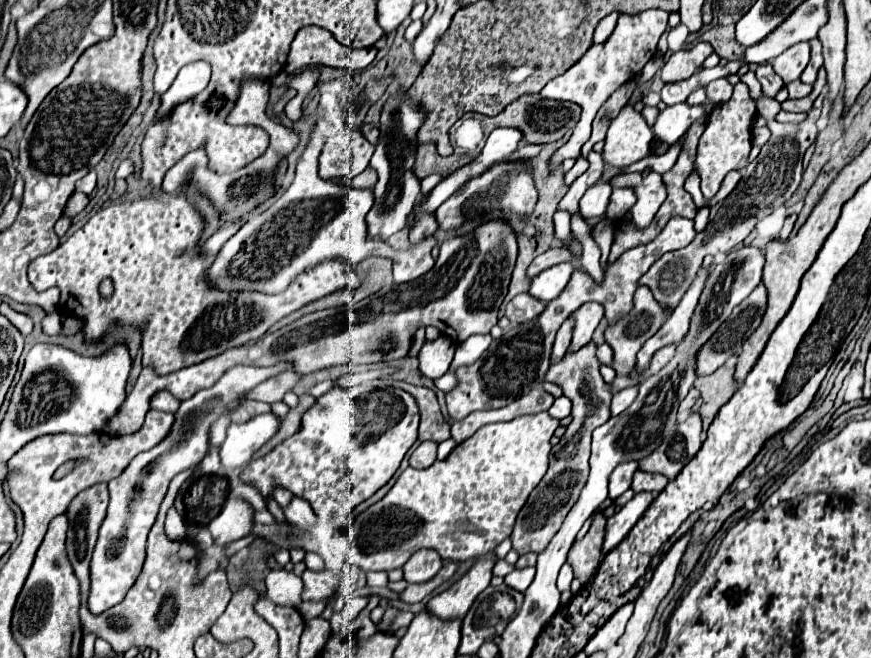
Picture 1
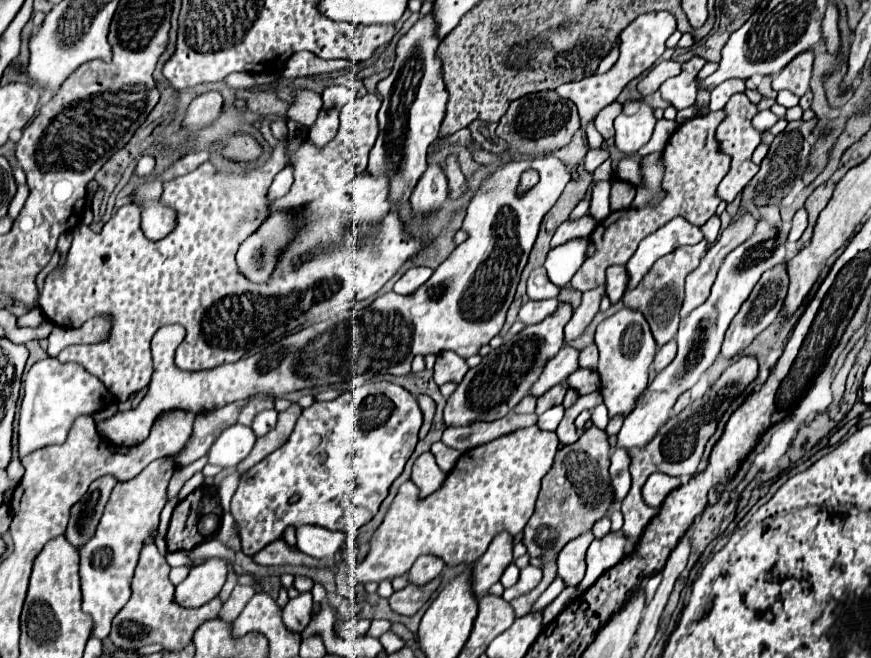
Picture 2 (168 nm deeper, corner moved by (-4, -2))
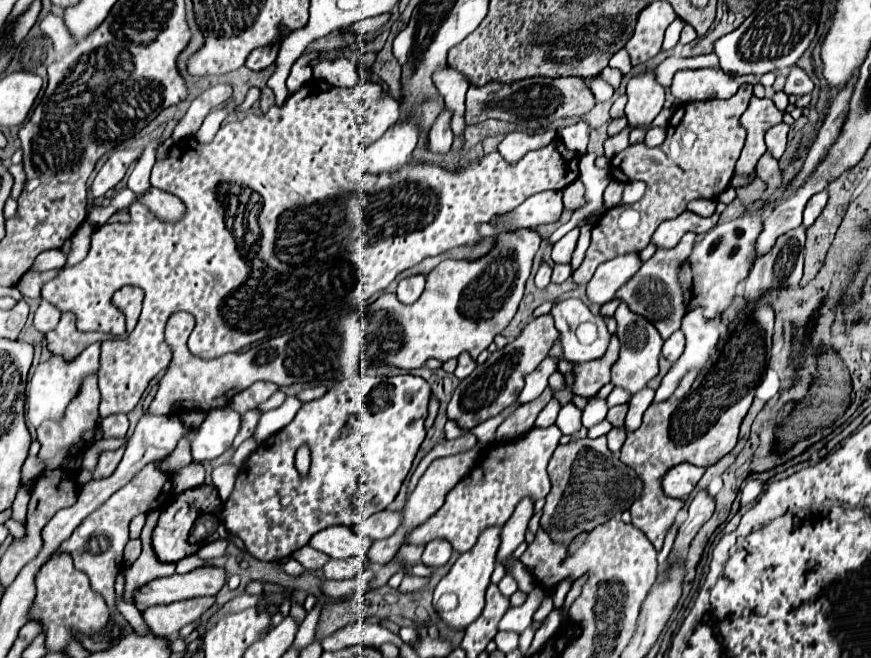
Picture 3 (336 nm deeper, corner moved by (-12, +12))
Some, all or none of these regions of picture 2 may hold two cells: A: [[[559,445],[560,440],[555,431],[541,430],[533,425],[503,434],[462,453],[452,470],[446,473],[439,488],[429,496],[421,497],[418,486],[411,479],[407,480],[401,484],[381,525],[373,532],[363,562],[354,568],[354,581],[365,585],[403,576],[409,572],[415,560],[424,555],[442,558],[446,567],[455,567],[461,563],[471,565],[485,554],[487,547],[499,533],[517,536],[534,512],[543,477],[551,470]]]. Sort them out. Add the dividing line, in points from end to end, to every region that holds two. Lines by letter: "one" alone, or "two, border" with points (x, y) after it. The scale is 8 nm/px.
A: one

